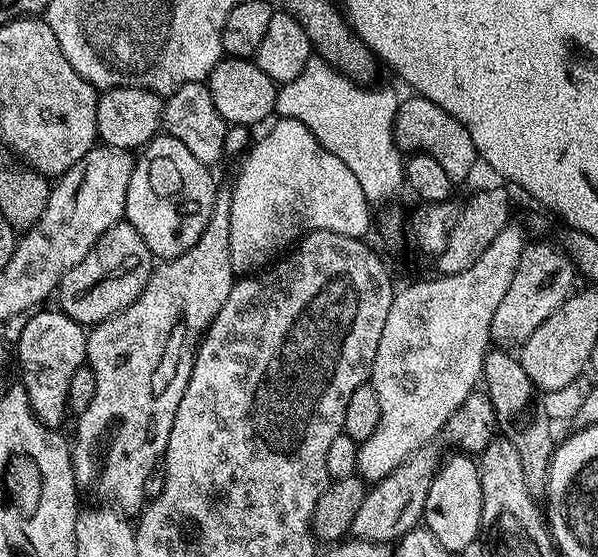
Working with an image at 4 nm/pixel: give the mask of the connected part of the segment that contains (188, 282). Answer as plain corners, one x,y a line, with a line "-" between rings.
223,190
215,195
212,218
208,218
208,226
196,246
174,260
159,263
136,302
120,314
93,325
86,337
86,364
96,374
96,394
88,402
88,410
76,416
78,429
74,440
72,436
70,453
74,477
83,493
103,496
106,499
103,501
113,502
123,513
137,513
147,503
146,487
154,467
157,464
159,467
166,455
168,434
172,434
176,406
180,406
180,398
188,390
198,342
216,314
220,314
220,306
224,306
234,285
236,273
232,270
232,250
228,250
228,230
232,230
232,202
229,191

